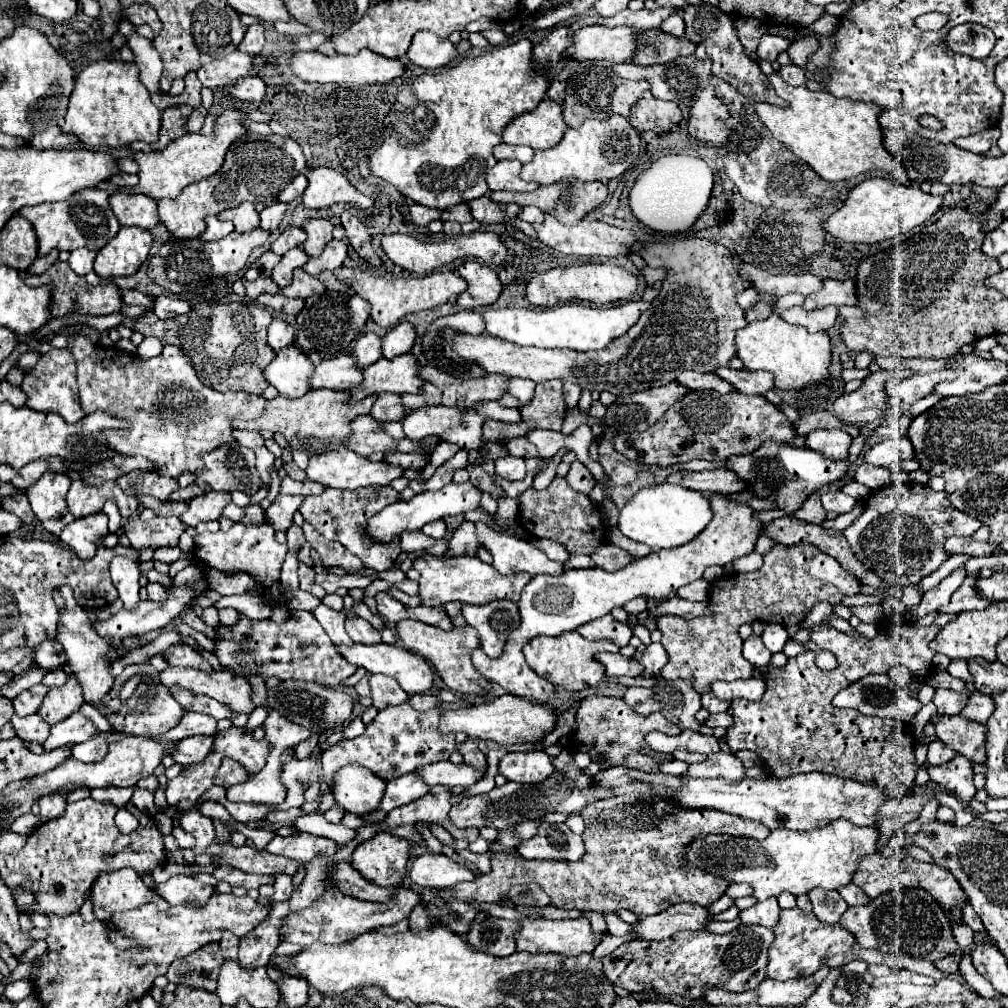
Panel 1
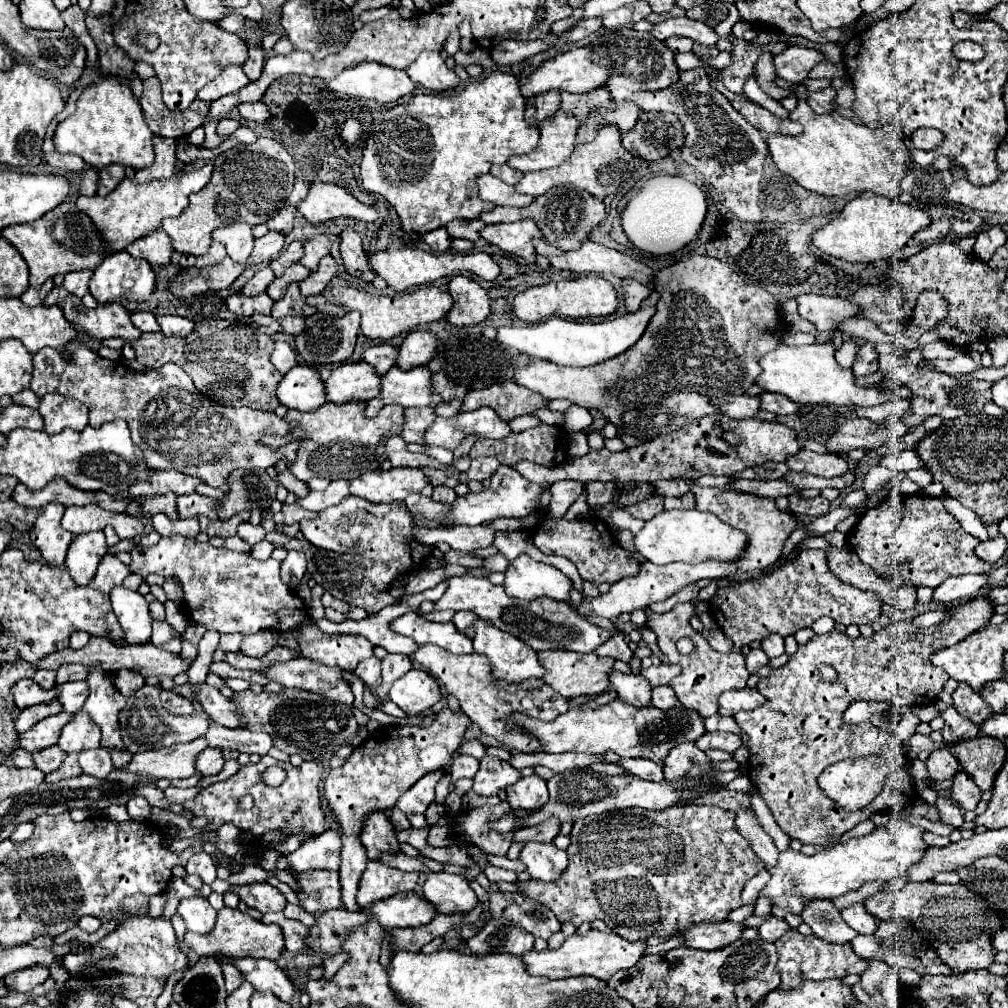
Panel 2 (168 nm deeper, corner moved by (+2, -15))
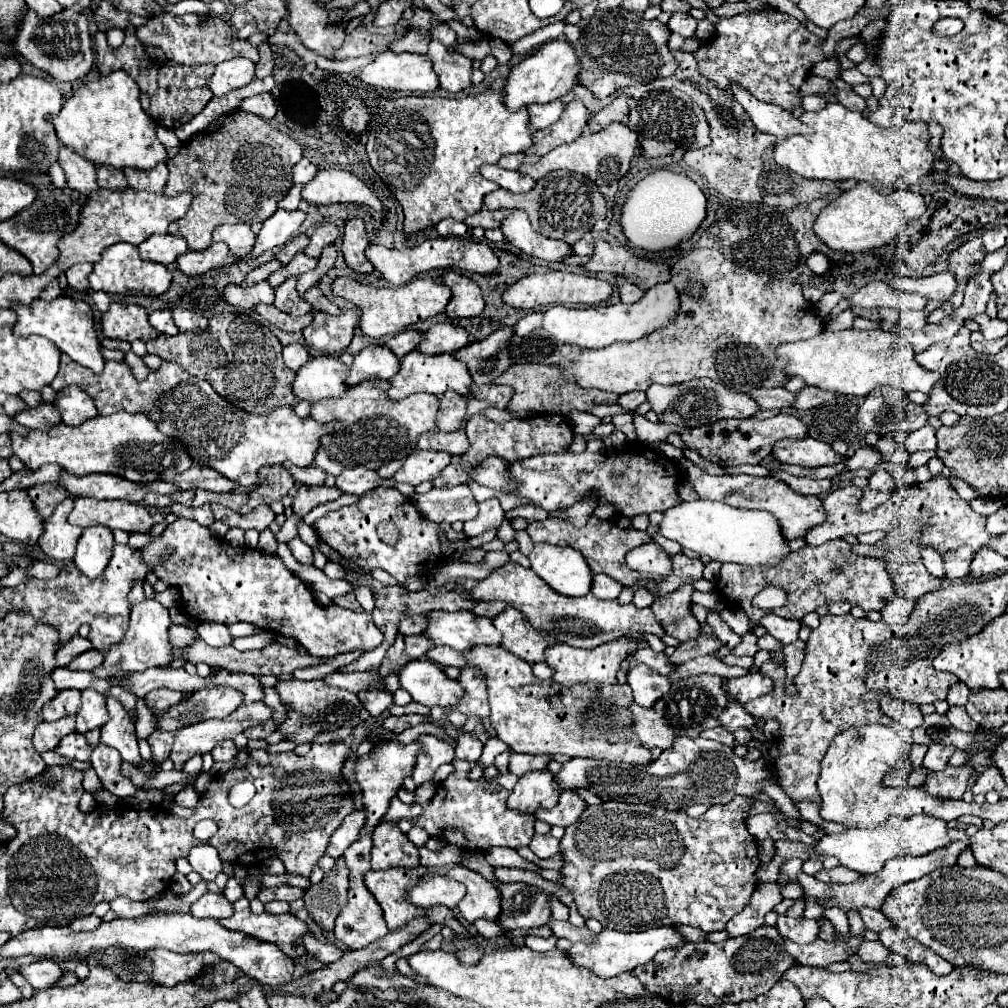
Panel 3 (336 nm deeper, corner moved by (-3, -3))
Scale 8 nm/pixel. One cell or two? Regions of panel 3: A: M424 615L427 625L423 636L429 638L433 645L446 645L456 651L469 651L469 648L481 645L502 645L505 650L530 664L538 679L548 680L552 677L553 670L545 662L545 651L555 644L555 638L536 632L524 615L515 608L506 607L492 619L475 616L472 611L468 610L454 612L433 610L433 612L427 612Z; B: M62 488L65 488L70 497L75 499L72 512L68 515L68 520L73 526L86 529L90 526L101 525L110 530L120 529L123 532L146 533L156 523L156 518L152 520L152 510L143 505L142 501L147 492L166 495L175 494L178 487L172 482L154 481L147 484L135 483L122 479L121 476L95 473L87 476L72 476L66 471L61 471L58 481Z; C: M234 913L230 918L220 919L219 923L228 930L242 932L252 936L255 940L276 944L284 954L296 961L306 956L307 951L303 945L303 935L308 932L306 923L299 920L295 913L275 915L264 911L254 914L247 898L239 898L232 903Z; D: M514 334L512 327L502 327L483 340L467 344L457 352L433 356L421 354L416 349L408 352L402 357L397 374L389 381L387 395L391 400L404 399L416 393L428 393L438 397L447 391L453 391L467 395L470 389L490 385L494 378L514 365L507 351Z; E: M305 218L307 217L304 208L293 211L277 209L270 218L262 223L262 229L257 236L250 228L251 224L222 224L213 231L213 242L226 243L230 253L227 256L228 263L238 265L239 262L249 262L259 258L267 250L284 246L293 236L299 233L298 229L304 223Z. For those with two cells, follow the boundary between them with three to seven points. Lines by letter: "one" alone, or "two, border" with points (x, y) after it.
A: two, border (492, 619), (491, 623), (501, 635), (501, 644)
B: two, border (75, 499), (77, 497), (92, 496), (104, 499), (124, 499), (132, 502), (141, 502)
C: one
D: two, border (450, 354), (466, 365), (474, 387)
E: two, border (257, 236), (253, 248), (247, 254), (242, 256), (230, 254)

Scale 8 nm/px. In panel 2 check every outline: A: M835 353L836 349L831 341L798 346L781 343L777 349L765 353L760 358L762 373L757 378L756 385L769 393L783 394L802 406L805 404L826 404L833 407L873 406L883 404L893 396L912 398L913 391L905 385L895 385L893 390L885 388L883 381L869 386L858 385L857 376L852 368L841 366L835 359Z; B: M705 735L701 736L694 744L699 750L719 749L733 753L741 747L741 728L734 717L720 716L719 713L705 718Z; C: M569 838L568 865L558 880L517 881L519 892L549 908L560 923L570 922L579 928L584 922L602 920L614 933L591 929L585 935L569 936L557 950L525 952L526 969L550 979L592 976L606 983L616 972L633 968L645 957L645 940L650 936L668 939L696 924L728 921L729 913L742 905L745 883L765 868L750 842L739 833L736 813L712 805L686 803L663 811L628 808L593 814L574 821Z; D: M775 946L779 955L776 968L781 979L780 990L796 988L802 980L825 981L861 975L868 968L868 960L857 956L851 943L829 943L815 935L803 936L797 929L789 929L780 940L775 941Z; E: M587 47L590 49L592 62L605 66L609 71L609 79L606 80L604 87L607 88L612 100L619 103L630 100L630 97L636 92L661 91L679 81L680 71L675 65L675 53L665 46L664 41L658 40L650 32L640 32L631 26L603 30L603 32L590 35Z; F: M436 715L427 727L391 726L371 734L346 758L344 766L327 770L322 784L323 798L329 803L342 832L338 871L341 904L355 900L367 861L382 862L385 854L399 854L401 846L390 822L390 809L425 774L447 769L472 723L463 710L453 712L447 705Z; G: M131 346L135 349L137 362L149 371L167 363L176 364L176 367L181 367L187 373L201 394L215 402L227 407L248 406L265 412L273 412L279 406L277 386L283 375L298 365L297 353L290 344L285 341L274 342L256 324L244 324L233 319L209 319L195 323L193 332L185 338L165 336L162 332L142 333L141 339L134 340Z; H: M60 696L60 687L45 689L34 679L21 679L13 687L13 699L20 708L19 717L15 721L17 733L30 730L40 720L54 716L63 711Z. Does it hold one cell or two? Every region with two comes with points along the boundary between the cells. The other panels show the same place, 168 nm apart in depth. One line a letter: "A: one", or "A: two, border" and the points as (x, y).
A: one
B: two, border (706, 732), (719, 730), (739, 735)
C: two, border (614, 933), (630, 941), (644, 941)
D: one
E: one
F: two, border (387, 813), (385, 811), (373, 811), (364, 818), (359, 838), (368, 860)
G: two, border (274, 342), (269, 359), (282, 375)
H: two, border (57, 699), (37, 703), (20, 710)

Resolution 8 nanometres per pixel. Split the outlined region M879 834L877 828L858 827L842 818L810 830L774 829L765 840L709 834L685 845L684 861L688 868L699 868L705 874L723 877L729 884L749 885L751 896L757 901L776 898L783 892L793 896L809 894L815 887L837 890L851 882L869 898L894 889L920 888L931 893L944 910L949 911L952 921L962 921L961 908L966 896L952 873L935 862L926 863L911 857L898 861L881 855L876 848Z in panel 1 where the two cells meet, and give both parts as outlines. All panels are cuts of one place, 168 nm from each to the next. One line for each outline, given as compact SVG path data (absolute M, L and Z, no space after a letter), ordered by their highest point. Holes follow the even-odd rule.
M842 818L810 830L774 829L765 840L709 834L685 845L684 861L688 868L699 868L705 874L723 877L729 884L749 885L751 896L763 901L768 897L776 898L783 892L798 896L809 894L815 887L837 890L851 883L858 859L878 852L876 842L879 834L877 828L858 827Z
M879 852L870 853L858 859L851 881L854 885L860 887L869 898L878 897L882 893L900 888L925 889L936 898L936 901L943 906L944 910L949 911L952 921L962 921L961 908L966 902L964 891L952 873L943 869L943 867L939 867L935 862L926 863L911 857L905 857L902 861L898 861L889 859Z

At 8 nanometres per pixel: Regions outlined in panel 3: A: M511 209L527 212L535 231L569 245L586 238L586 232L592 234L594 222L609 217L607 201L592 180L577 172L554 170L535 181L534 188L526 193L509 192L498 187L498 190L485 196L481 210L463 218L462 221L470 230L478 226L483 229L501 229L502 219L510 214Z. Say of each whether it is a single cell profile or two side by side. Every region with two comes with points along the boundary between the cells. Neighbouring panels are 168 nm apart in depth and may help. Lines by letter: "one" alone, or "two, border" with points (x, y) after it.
A: two, border (483, 207), (487, 207), (490, 210), (510, 209)

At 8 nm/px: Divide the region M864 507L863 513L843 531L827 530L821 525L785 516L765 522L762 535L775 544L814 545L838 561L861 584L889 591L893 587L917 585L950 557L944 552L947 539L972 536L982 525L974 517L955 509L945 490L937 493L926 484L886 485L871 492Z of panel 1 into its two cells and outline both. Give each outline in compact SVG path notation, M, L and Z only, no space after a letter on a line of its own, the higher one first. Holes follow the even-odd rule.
M926 484L886 485L871 492L864 507L863 513L842 534L855 558L884 581L881 591L917 585L950 557L944 552L947 539L972 536L982 525L974 517L955 509L945 490L937 493Z
M785 516L781 519L775 519L763 524L762 535L769 537L775 544L795 546L795 545L814 545L815 548L820 549L826 555L833 557L838 561L839 565L851 575L854 575L861 584L869 585L871 587L880 588L884 586L884 581L880 580L875 573L868 571L867 568L855 558L851 547L845 540L842 531L827 530L821 525L813 523L805 523L805 521L795 518L794 516Z

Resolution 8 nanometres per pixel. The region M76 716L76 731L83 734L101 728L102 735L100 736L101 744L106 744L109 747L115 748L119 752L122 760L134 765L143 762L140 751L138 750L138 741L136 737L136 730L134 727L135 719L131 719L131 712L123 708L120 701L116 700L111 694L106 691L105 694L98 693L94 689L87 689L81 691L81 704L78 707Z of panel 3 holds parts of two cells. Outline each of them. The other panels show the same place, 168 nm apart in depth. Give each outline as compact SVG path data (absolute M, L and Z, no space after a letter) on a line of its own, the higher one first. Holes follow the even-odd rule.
M94 689L81 691L81 704L78 707L76 716L76 731L83 734L101 728L110 720L106 709L106 699L103 693L98 693Z
M108 691L104 695L110 720L101 727L101 744L115 748L125 762L134 765L141 764L143 760L138 750L136 730L134 730L135 719L131 719L131 712L126 711L120 701L111 696Z

